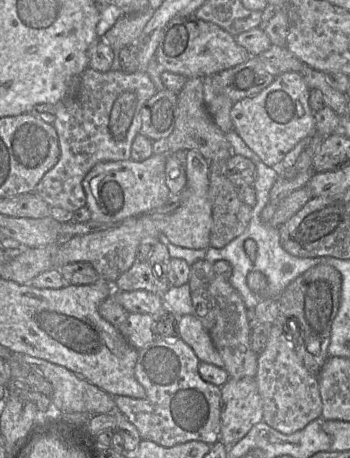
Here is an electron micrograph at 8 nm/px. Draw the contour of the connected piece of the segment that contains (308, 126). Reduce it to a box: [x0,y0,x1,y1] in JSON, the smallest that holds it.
[230,72,316,166]

